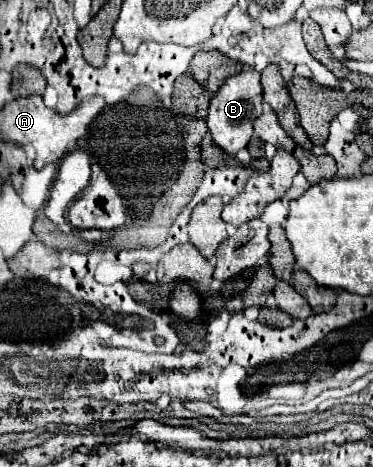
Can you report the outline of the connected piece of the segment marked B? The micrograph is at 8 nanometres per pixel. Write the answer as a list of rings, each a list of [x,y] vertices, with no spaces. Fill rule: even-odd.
[[[248,70],[248,72],[240,72],[232,78],[228,78],[220,90],[214,94],[214,98],[210,100],[210,108],[208,108],[208,130],[212,134],[212,140],[228,154],[236,154],[238,150],[246,148],[248,140],[252,138],[252,130],[254,130],[254,122],[256,118],[262,114],[262,86],[260,86],[260,72],[256,70]]]

